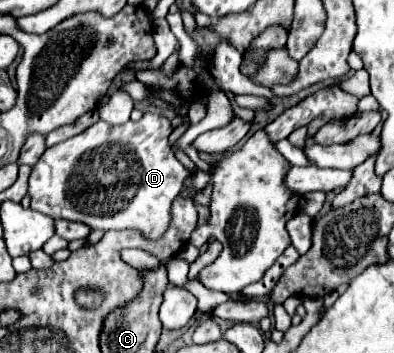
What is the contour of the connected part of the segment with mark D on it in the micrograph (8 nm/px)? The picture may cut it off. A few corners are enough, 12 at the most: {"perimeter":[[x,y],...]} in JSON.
{"perimeter":[[169,120],[43,152],[31,208],[159,240],[185,168]]}

